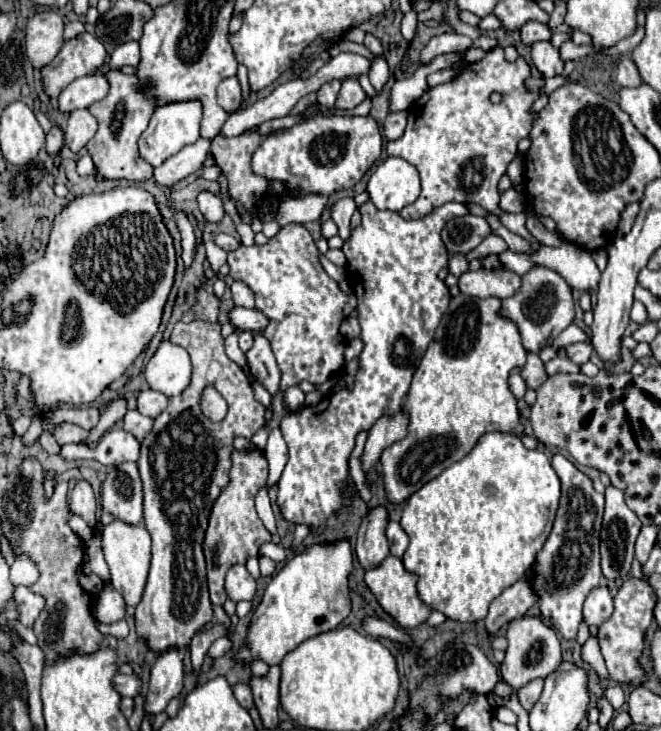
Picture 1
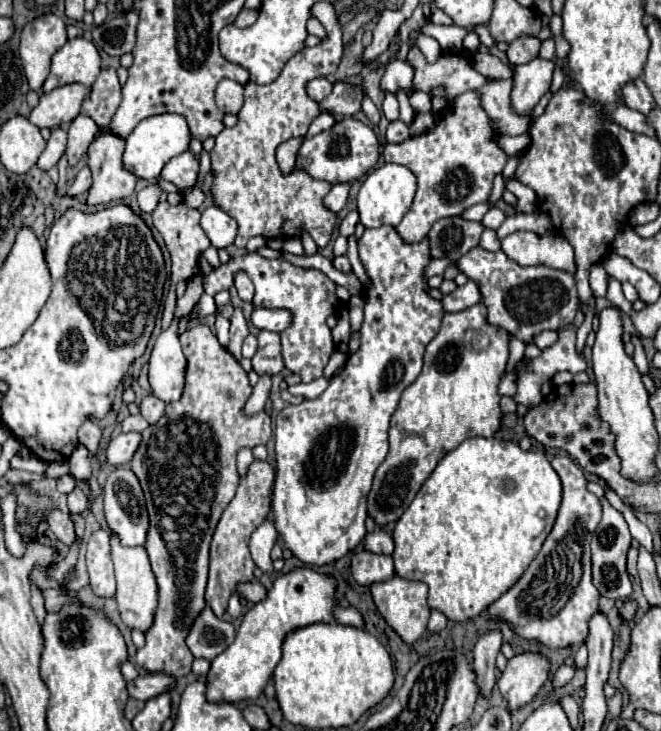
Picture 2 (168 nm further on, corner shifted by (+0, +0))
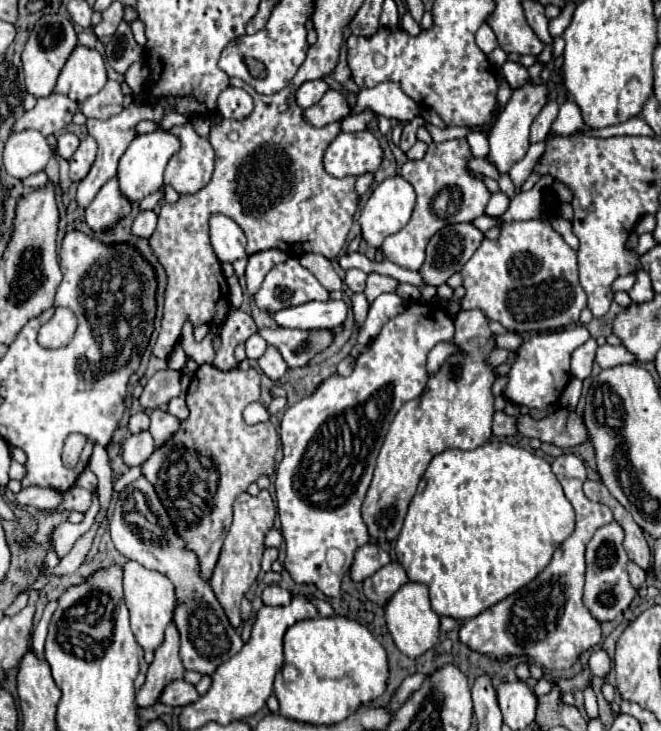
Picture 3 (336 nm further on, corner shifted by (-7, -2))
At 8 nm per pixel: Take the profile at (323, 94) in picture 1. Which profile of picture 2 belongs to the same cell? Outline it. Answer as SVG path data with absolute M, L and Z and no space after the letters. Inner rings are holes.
M320 77L320 79L314 79L306 85L306 91L308 95L314 99L314 101L322 101L324 97L328 97L332 93L332 83L326 79L326 77Z

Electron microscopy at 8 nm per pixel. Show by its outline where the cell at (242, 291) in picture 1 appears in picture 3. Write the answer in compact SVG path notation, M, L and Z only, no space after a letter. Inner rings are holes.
M267 249L267 251L259 251L259 253L251 255L247 259L247 269L245 269L245 279L247 279L249 293L255 295L259 285L263 283L265 275L271 271L271 267L275 263L283 263L285 259L287 259L287 255L283 251L277 251L277 249Z

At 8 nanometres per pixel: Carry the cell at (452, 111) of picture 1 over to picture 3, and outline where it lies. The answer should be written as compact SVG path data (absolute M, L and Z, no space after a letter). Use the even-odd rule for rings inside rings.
M453 139L445 143L431 143L425 157L421 161L407 161L401 167L401 177L407 179L417 195L413 215L409 223L395 235L389 235L383 245L381 253L387 261L417 271L421 263L425 261L425 245L427 241L441 229L453 223L469 223L475 217L485 213L489 191L483 185L483 181L475 179L467 171L467 161L471 159L471 149L467 139Z

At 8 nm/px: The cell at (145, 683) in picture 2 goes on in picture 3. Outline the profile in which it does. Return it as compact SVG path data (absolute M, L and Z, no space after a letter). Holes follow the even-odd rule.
M185 681L169 683L159 697L161 703L171 705L171 707L185 707L189 703L195 703L197 699L199 699L199 693L195 691L195 687L191 683L185 683Z

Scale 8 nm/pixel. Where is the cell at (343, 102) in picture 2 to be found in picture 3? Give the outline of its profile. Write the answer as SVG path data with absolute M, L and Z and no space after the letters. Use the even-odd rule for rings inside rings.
M329 89L319 103L303 111L303 119L313 127L325 127L333 121L341 121L349 115L349 105L339 91Z

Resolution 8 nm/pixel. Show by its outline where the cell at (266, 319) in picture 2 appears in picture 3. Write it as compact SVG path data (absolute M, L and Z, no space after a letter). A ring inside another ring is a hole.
M309 301L297 307L287 307L275 313L275 321L281 327L293 329L333 329L347 317L345 301Z

